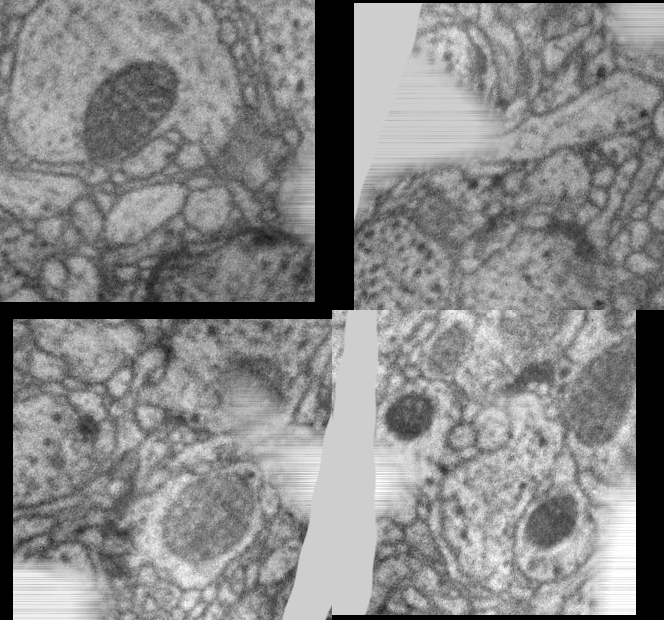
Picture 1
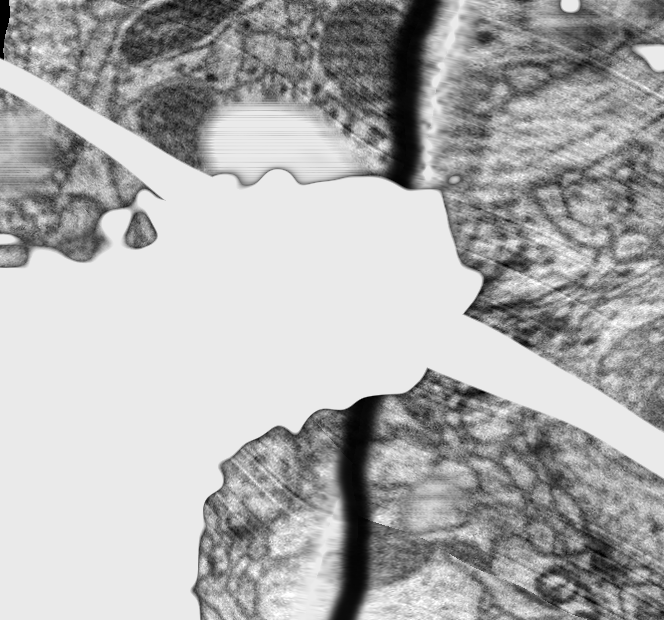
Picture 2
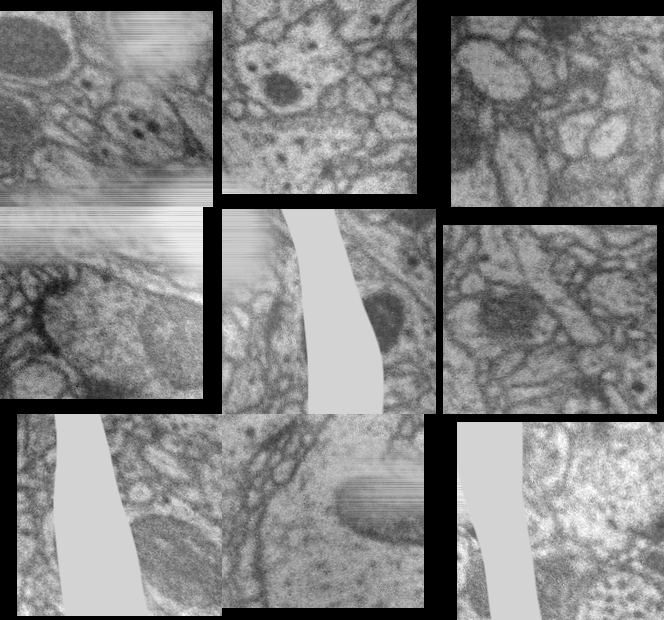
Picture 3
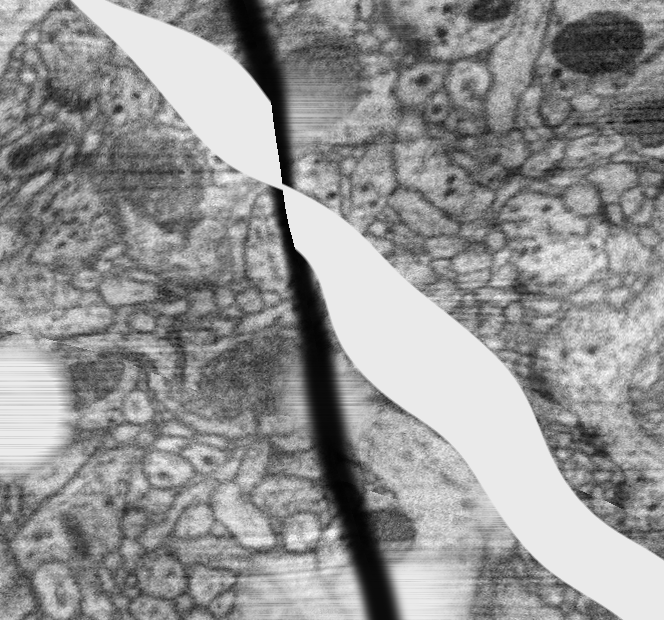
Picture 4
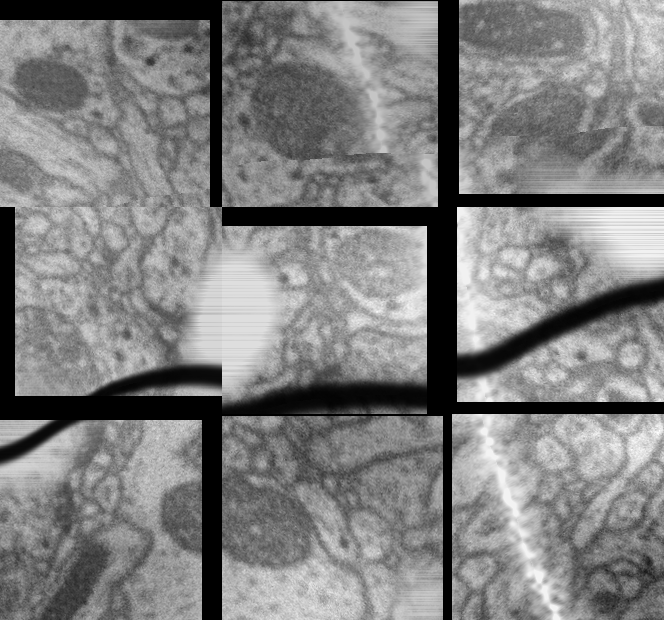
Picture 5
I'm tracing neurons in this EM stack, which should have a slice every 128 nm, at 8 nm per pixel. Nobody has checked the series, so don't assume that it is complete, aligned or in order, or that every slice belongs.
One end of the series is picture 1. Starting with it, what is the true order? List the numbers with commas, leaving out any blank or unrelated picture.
1, 3, 4, 5, 2

